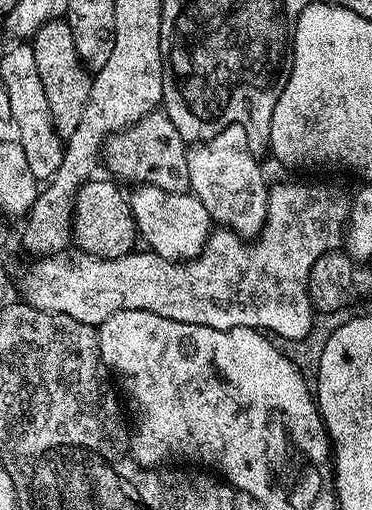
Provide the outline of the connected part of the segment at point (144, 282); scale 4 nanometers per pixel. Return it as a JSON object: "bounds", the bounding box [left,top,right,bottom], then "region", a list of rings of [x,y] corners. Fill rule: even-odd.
{"bounds":[22,184,351,341],"region":[[[278,184],[275,188],[273,185],[269,189],[269,194],[266,224],[253,242],[247,242],[243,237],[231,232],[229,228],[218,226],[211,231],[204,250],[195,260],[169,260],[168,258],[160,258],[156,253],[149,250],[135,250],[126,256],[108,258],[107,260],[101,260],[98,256],[90,256],[87,252],[81,250],[56,252],[52,256],[39,256],[33,261],[35,264],[22,276],[22,292],[26,295],[23,296],[25,303],[45,312],[68,314],[68,318],[76,318],[76,322],[84,322],[91,326],[103,324],[108,318],[112,318],[112,314],[120,314],[124,310],[144,310],[152,314],[160,314],[160,318],[172,318],[176,322],[188,322],[196,326],[212,326],[216,330],[256,328],[259,332],[269,334],[279,341],[302,340],[314,327],[316,319],[316,309],[310,302],[310,291],[308,290],[308,278],[312,274],[312,266],[316,266],[316,258],[320,258],[325,252],[335,251],[343,243],[346,223],[350,217],[351,197],[348,192],[346,196],[345,190],[337,188],[334,184]]]}

